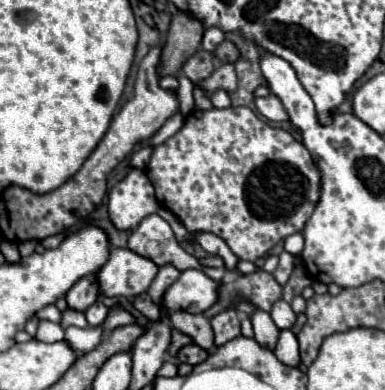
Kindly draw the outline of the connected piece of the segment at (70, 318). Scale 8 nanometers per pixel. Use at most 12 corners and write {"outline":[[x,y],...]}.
{"outline":[[67,308],[61,326],[89,328],[85,314]]}

